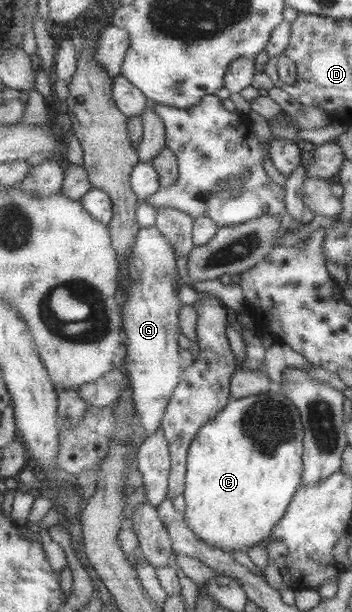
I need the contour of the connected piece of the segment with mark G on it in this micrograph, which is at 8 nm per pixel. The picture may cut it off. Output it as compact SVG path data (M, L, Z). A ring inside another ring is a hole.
M157 225L151 228L142 227L137 234L137 243L133 248L133 253L128 257L128 270L132 286L128 291L128 302L123 310L124 331L128 348L124 370L132 380L134 402L136 410L139 410L139 414L143 418L141 422L145 426L145 432L147 435L151 435L161 428L167 407L169 407L173 394L180 384L185 368L179 355L182 350L180 347L179 310L183 304L177 299L177 292L178 278L181 276L179 276L177 258L171 240L157 228Z

